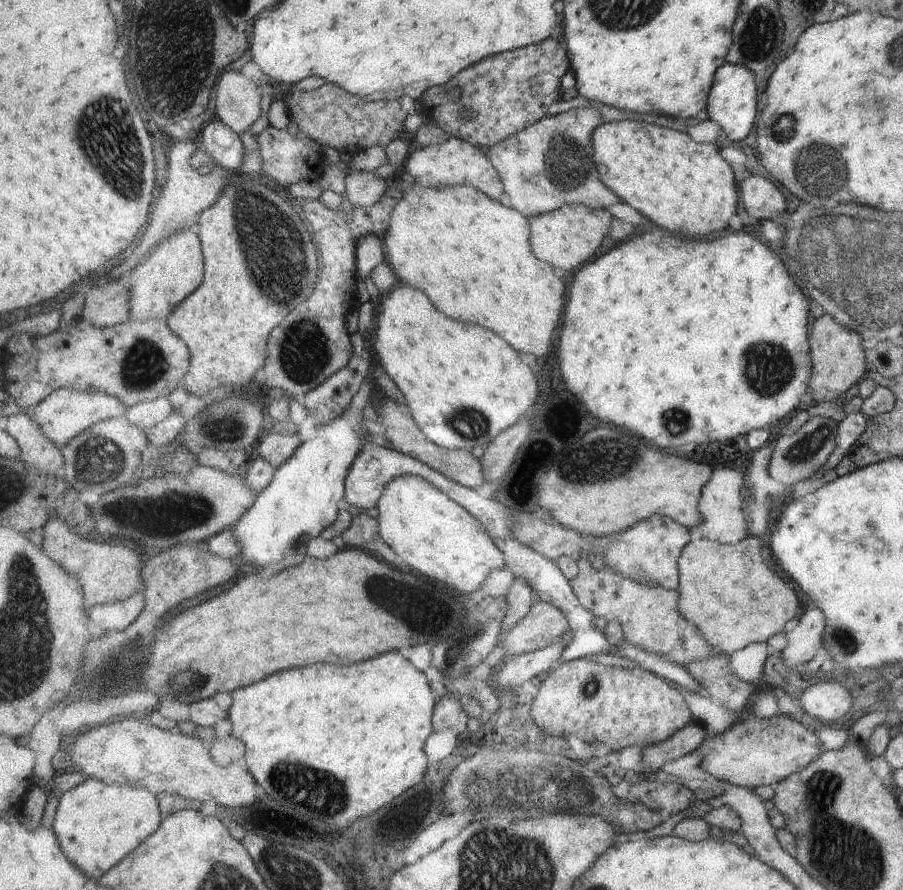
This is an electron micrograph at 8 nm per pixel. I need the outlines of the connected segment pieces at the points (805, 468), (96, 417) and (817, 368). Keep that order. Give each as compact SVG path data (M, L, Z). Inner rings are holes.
M810 417L798 430L785 431L775 442L767 465L767 474L783 486L791 487L799 480L810 478L827 462L834 448L837 423L823 417Z
M61 389L53 391L28 415L34 423L38 424L42 433L62 449L88 428L113 418L123 418L127 411L128 408L122 401L107 393L82 393L71 389Z
M822 314L817 319L811 319L808 327L811 374L806 383L807 394L813 404L835 402L850 386L868 374L861 341L858 333L836 323L830 316Z

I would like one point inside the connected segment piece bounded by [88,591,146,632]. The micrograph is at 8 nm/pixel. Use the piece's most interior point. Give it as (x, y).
(118, 616)

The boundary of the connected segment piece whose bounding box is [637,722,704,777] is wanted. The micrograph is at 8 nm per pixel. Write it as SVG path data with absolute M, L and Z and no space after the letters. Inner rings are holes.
M689 723L671 738L646 747L643 751L642 771L637 774L647 777L651 773L661 770L667 763L697 750L703 740L704 729L696 723Z

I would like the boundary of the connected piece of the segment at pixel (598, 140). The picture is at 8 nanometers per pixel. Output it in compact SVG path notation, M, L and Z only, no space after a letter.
M624 120L624 121L612 121L610 123L603 123L595 129L595 150L594 150L594 164L598 166L601 181L607 185L607 188L611 188L620 200L627 202L629 206L633 206L635 210L639 210L643 216L647 216L653 224L657 224L659 228L663 230L669 230L677 236L681 236L681 232L685 234L691 234L691 236L703 236L707 232L719 232L725 228L725 222L727 218L735 212L735 204L737 204L737 193L735 192L735 186L733 186L733 172L731 168L717 156L717 150L713 145L709 144L695 144L688 134L681 134L681 132L675 132L675 130L669 130L669 127L664 123L661 126L655 126L655 124L645 123L643 121L637 122L637 120Z

